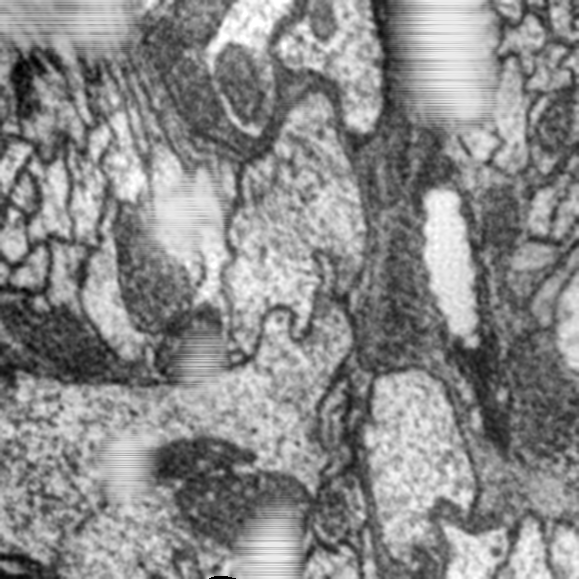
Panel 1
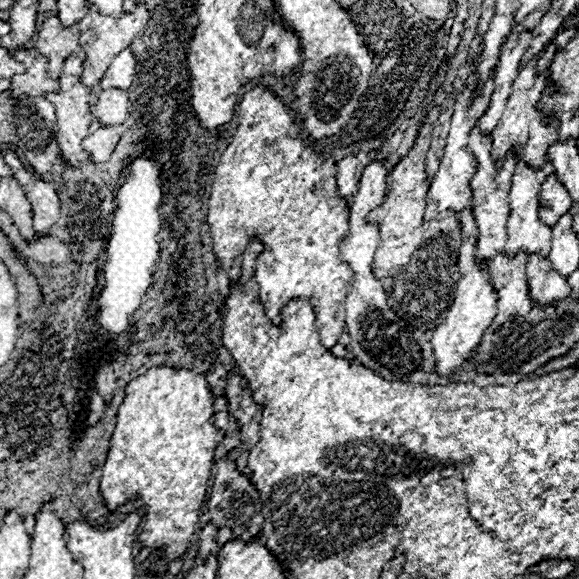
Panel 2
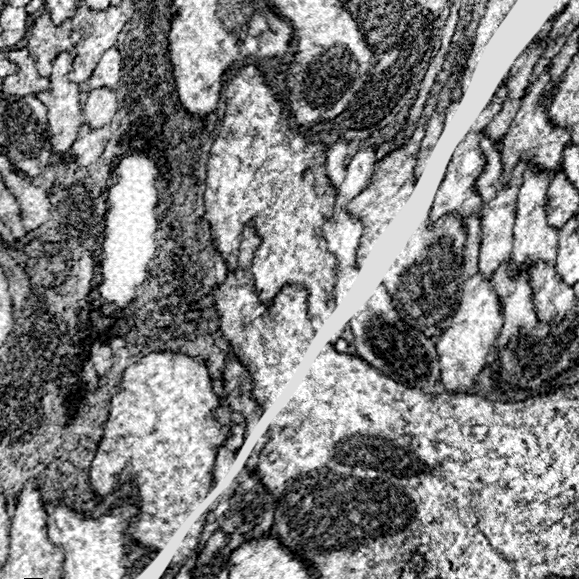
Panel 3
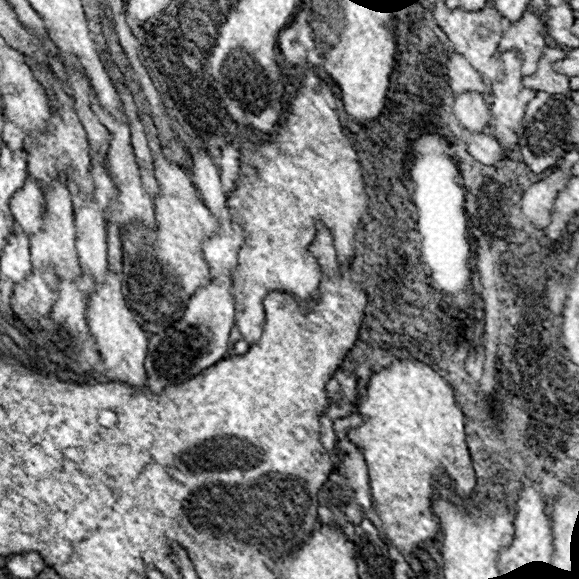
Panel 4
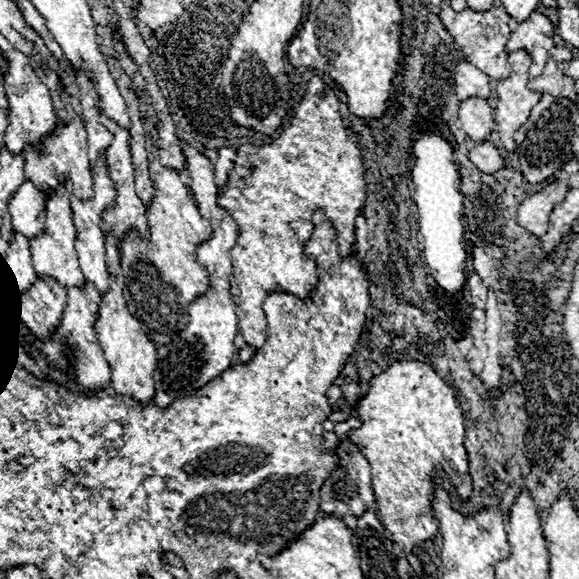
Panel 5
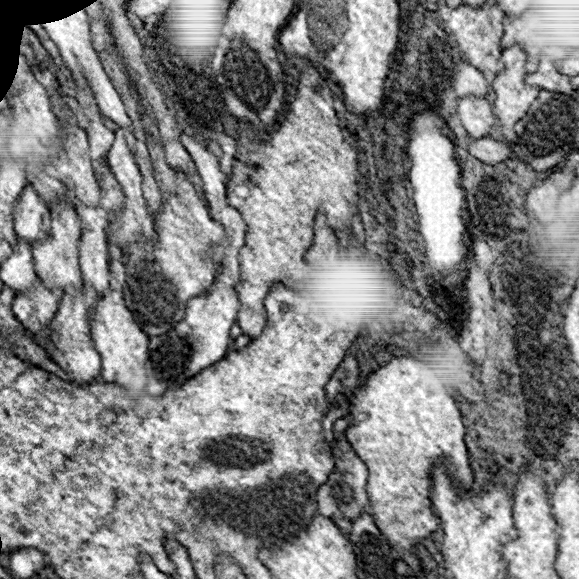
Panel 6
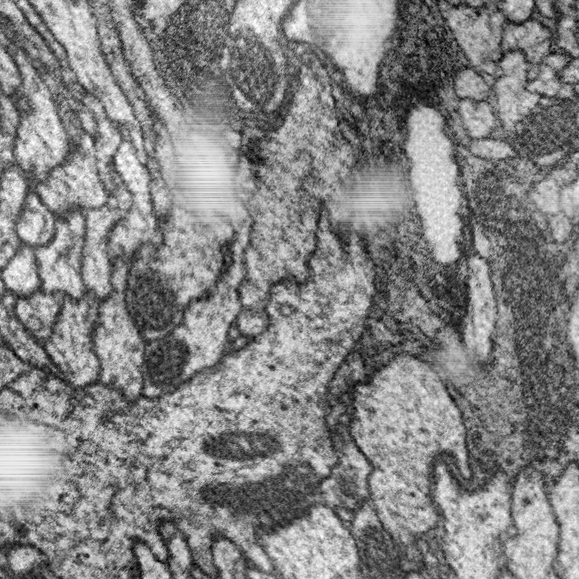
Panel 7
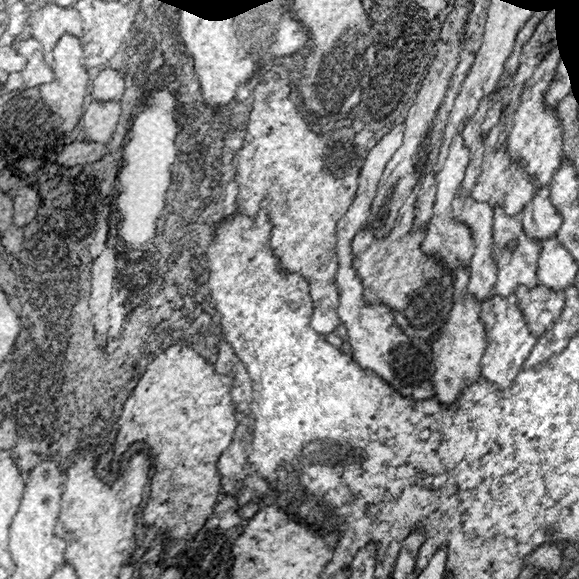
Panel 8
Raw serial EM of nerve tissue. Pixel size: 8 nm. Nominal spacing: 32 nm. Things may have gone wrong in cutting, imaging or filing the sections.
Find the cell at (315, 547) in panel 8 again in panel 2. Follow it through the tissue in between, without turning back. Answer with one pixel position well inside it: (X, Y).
(248, 578)

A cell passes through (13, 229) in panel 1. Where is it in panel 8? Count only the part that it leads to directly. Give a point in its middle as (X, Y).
(556, 269)

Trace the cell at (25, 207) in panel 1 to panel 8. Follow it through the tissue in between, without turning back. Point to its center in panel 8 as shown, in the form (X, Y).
(541, 219)

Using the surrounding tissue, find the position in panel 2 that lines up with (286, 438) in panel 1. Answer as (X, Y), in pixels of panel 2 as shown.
(292, 439)

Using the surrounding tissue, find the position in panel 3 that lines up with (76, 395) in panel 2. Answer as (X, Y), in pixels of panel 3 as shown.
(71, 378)

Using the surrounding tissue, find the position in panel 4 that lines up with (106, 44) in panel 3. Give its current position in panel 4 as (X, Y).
(461, 48)

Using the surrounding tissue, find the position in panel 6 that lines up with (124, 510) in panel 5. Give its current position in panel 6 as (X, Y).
(127, 498)

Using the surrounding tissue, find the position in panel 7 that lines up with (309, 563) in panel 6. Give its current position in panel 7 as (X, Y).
(312, 553)

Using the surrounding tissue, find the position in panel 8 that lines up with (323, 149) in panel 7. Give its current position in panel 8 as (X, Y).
(262, 155)

